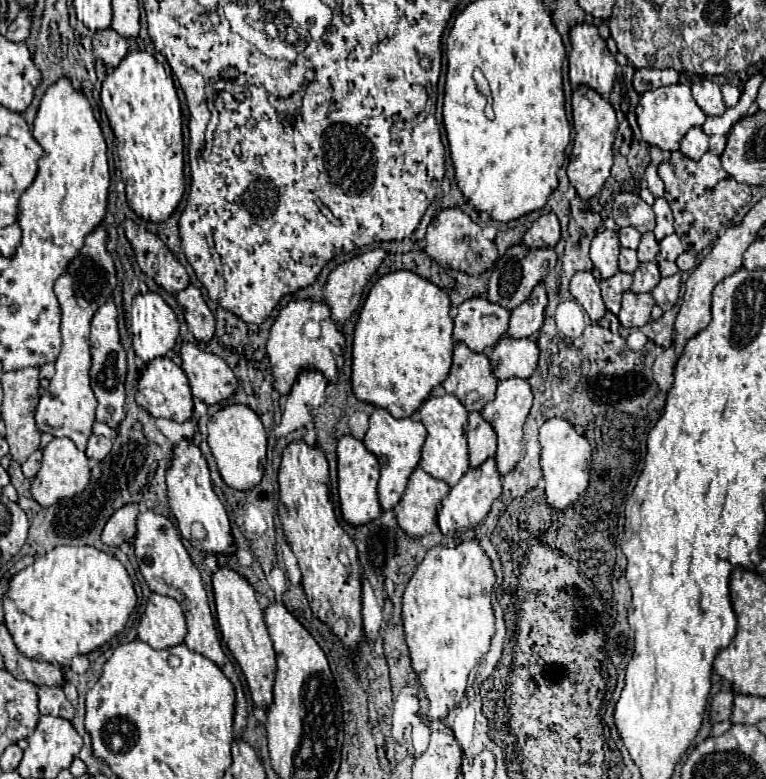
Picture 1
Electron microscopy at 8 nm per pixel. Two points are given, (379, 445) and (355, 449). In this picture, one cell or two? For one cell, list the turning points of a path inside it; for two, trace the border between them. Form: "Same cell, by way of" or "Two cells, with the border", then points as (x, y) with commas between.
Two cells, with the border (362, 439), (367, 450), (372, 452), (377, 457), (377, 460), (379, 460), (378, 497), (382, 511)

